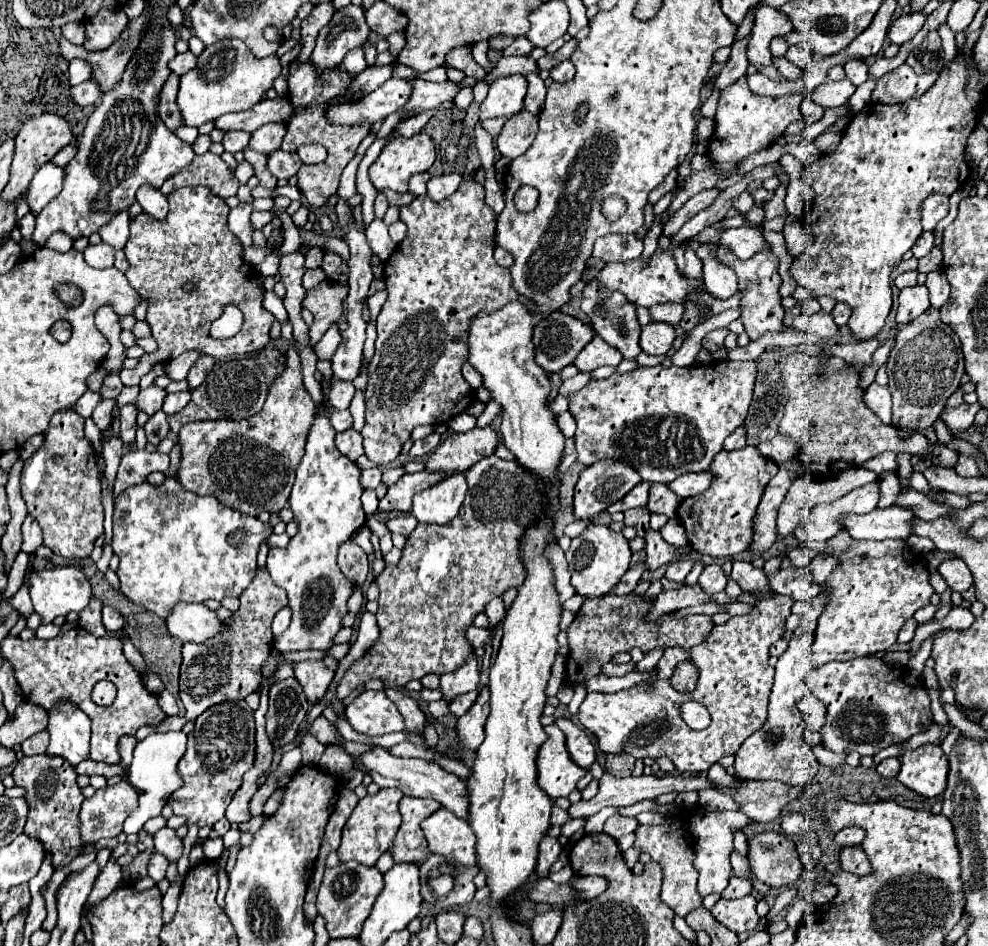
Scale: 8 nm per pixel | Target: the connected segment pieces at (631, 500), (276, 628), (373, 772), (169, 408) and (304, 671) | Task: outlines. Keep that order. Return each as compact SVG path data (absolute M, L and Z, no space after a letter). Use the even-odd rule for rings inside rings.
M640 482L638 486L634 486L622 500L618 500L616 504L612 504L608 508L608 512L626 512L630 508L636 508L636 506L644 506L648 502L648 488L650 484L648 482Z
M286 606L286 608L282 608L282 610L274 616L274 624L272 624L272 632L274 632L274 636L278 636L280 632L284 632L284 630L288 628L290 618L292 618L292 612L290 612L290 608L288 608L288 606Z
M374 748L360 756L364 766L368 768L368 774L374 778L374 782L380 788L400 788L406 796L416 798L432 798L440 802L444 808L452 810L458 818L466 820L466 782L458 778L452 772L446 772L436 762L426 762L420 758L396 758L386 748Z
M174 392L174 394L168 394L166 400L164 400L164 406L162 406L162 412L166 412L168 416L180 412L180 408L184 408L186 404L190 402L190 392Z
M302 660L294 664L294 678L302 684L310 702L322 698L334 678L334 672L322 660Z

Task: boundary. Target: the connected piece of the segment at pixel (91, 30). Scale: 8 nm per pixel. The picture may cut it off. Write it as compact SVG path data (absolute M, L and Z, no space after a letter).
M102 10L84 22L86 40L82 46L86 50L104 50L120 36L126 26L128 18L122 10Z

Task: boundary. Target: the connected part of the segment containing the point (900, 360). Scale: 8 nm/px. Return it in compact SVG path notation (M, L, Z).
M928 308L916 320L900 326L896 346L888 358L888 390L892 394L892 426L896 428L930 428L946 400L958 390L964 374L964 356L958 336L940 320L940 312Z

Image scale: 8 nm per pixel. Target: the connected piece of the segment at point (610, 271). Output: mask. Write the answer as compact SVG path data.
M660 248L650 256L650 260L644 260L642 256L638 256L636 260L630 260L630 262L610 262L596 276L596 280L600 280L600 284L610 290L620 290L628 298L628 302L636 306L646 306L646 308L662 302L686 302L686 298L692 292L708 292L704 288L704 280L690 280L682 276L678 272L674 256Z

